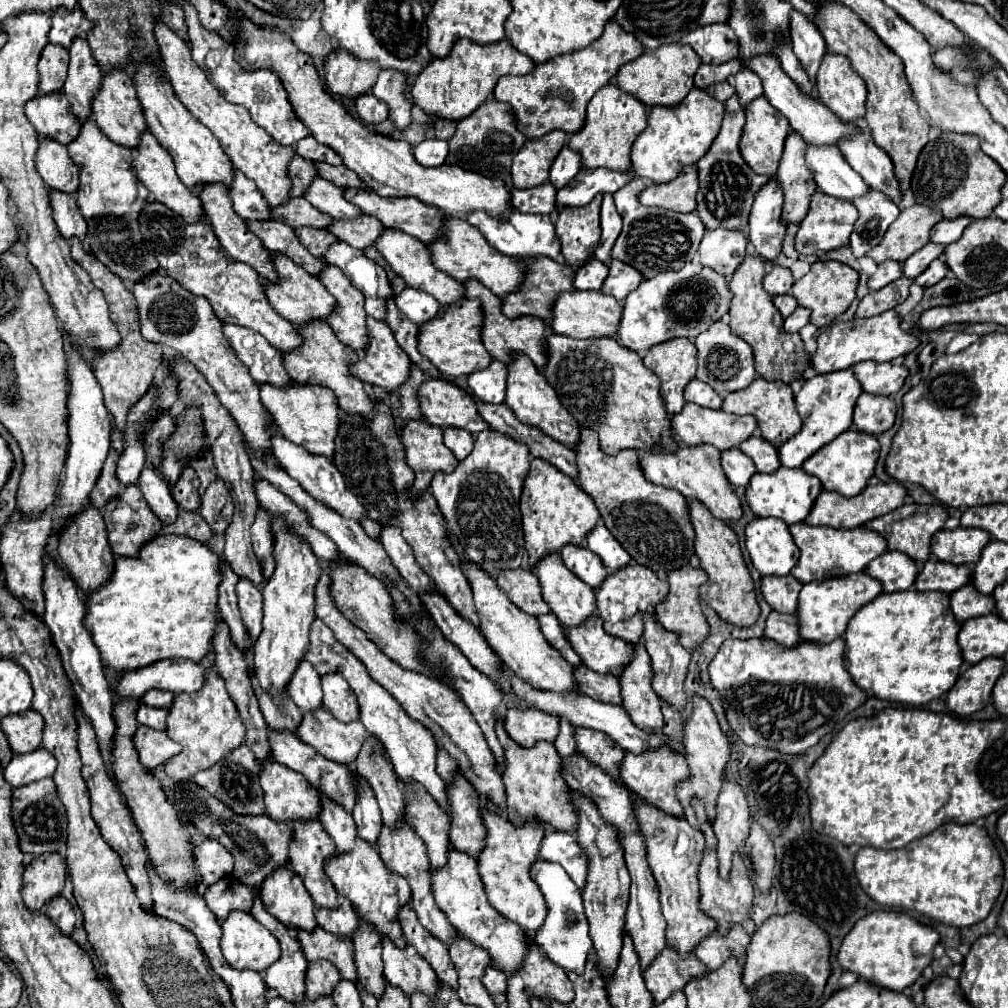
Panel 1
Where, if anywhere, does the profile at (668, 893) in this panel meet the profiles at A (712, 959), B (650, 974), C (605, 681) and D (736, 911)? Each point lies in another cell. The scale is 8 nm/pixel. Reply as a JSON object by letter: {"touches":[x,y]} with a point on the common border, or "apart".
{"A":{"touches":[702,938]},"B":{"touches":[679,951]},"C":"apart","D":{"touches":[698,884]}}

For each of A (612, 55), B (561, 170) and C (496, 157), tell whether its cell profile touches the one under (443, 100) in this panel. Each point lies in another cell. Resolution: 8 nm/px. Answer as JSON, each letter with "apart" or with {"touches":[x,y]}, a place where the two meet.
{"A":{"touches":[511,75]},"B":"apart","C":{"touches":[474,110]}}

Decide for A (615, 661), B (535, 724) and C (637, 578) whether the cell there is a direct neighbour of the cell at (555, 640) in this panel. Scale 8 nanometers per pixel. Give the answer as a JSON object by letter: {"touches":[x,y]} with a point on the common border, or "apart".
{"A":{"touches":[571,646]},"B":"apart","C":"apart"}

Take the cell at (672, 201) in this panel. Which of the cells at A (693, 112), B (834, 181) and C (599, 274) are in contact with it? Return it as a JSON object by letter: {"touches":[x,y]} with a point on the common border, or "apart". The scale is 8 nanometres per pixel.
{"A":{"touches":[672,178]},"B":"apart","C":"apart"}

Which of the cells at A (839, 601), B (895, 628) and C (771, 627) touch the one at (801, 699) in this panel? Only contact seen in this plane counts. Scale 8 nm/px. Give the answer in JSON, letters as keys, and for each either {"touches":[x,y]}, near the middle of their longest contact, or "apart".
{"A":{"touches":[820,643]},"B":{"touches":[848,672]},"C":{"touches":[779,643]}}

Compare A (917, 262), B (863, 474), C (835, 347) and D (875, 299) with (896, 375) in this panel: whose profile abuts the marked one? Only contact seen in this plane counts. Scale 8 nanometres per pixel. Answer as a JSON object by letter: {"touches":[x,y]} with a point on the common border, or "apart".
{"A":"apart","B":"apart","C":{"touches":[870,361]},"D":"apart"}

